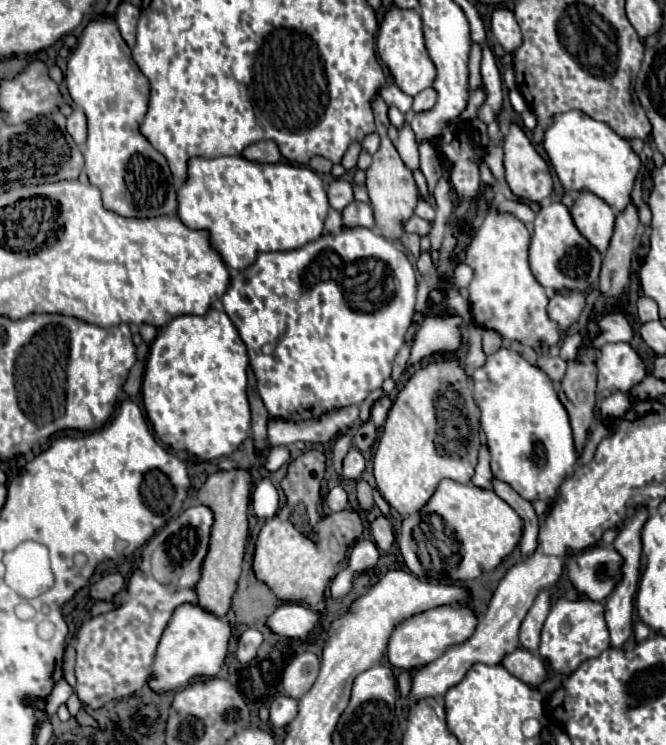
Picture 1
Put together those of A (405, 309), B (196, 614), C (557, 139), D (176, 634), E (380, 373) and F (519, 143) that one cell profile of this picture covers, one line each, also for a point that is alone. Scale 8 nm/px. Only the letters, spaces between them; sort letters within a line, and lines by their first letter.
A E
B D
C
F

